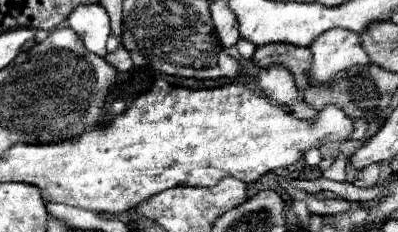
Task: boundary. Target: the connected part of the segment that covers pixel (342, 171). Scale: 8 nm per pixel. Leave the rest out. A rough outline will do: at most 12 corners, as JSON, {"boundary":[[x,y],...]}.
{"boundary":[[340,154],[322,176],[346,181],[346,157]]}

